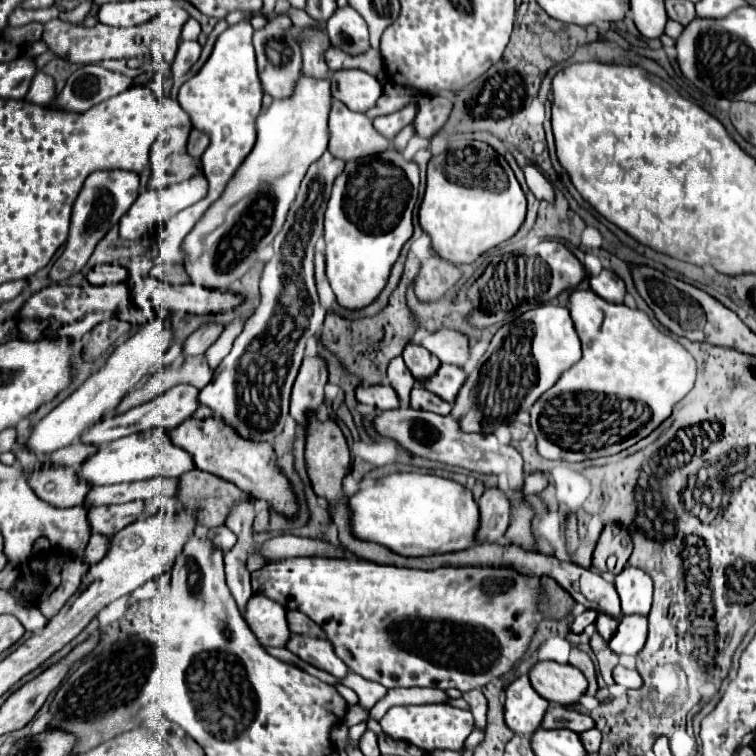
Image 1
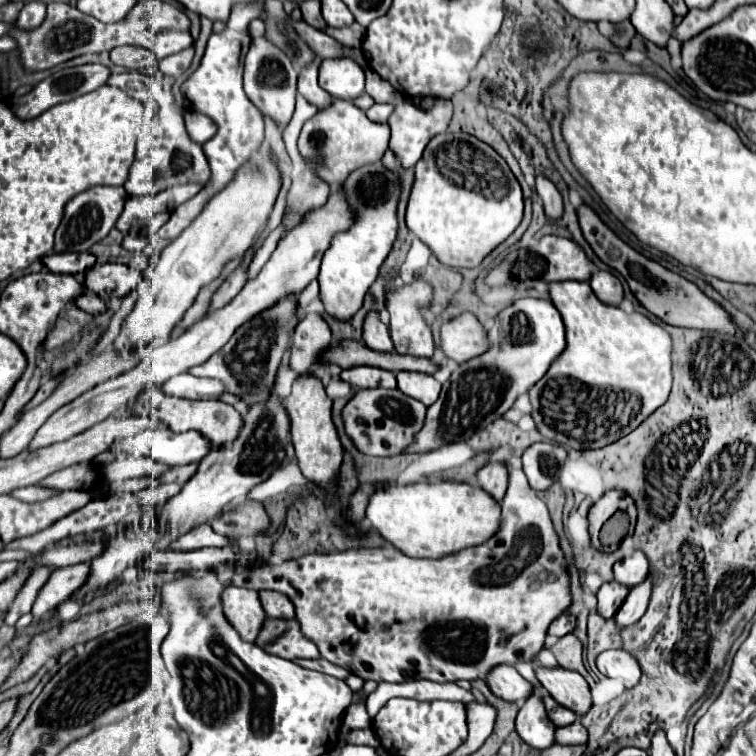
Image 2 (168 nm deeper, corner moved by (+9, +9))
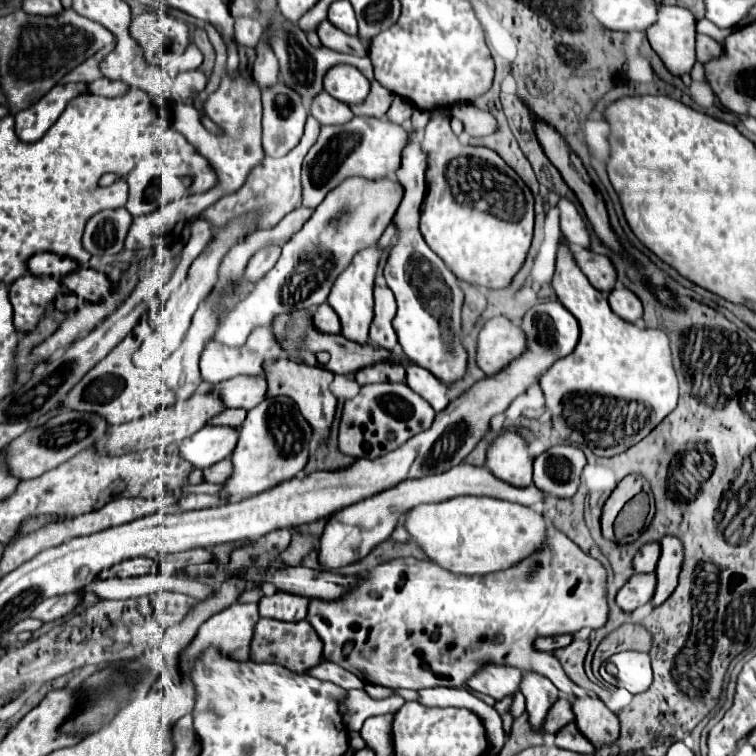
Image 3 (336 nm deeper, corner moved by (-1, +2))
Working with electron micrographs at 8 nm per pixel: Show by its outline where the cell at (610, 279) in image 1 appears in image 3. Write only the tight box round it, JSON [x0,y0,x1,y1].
[607,286,643,322]

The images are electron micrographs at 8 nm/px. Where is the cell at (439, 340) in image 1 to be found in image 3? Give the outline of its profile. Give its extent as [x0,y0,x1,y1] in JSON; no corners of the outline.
[477,318,523,374]

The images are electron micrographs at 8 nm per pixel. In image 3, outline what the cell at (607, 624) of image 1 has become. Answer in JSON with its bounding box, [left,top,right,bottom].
[617,574,655,612]

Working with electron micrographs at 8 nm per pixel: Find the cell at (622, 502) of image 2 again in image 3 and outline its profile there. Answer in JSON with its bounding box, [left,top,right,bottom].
[601,476,643,540]

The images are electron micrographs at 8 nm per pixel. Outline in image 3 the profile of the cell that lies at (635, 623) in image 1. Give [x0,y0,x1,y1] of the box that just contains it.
[651,536,683,608]

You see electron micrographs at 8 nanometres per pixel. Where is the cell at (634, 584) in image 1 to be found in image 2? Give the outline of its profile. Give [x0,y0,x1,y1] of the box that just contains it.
[613,551,649,587]

